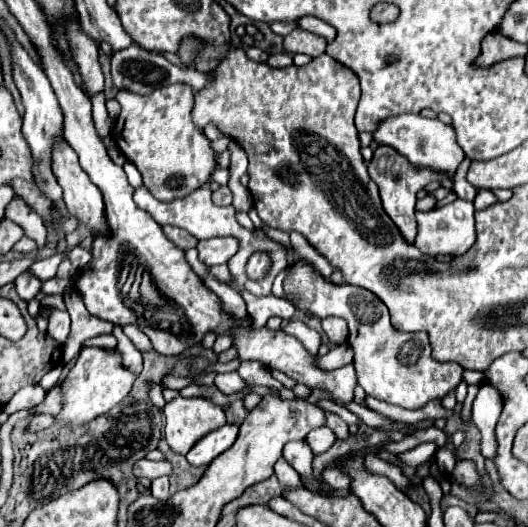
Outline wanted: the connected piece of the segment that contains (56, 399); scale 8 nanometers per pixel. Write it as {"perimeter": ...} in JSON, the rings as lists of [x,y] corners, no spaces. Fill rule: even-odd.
{"perimeter":[[[63,379],[47,393],[45,401],[33,409],[29,409],[29,413],[49,413],[49,415],[57,415],[61,409],[63,409],[63,389],[61,389],[61,383]]]}

